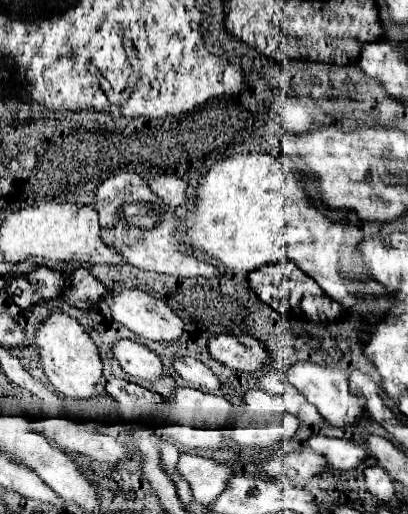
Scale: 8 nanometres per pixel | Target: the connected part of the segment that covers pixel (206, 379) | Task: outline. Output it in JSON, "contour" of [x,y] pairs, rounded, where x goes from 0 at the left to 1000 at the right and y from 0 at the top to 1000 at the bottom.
{"contour":[[[436,695],[431,702],[426,702],[426,722],[446,733],[446,737],[456,737],[456,741],[466,741],[466,745],[475,745],[480,753],[495,753],[495,757],[505,757],[505,761],[534,761],[544,749],[539,749],[539,737],[495,706],[495,702],[485,702],[485,698],[471,698],[471,695]]]}

